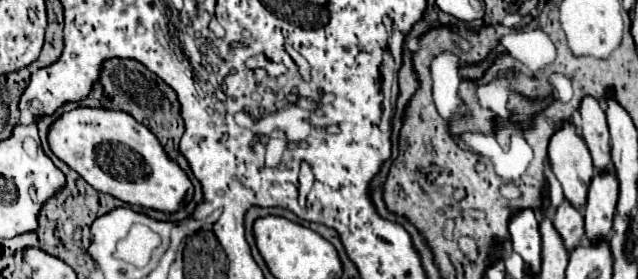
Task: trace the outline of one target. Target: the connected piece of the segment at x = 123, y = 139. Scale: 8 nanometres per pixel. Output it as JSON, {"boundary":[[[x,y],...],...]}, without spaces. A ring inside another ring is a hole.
{"boundary":[[[72,109],[52,123],[48,143],[54,155],[58,155],[94,189],[128,205],[176,213],[182,207],[186,193],[194,189],[180,165],[166,155],[164,147],[158,143],[158,137],[124,111]]]}

